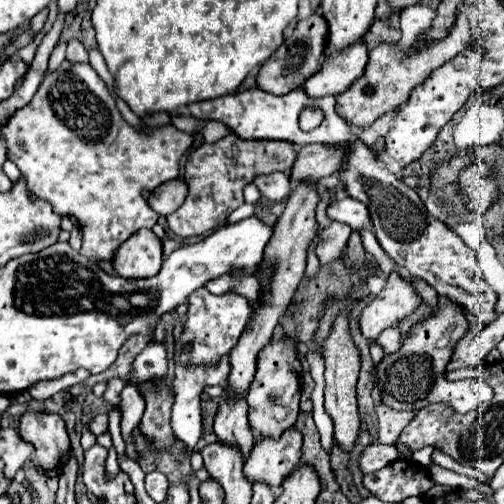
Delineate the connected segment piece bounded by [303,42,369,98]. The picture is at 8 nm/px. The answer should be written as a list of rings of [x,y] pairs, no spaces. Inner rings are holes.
[[[363,42],[345,48],[345,52],[333,52],[325,58],[323,66],[303,82],[303,90],[309,98],[321,98],[327,94],[345,92],[357,78],[363,76],[369,52]]]

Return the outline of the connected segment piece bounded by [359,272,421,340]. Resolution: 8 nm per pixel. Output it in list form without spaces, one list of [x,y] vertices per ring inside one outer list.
[[[397,272],[387,278],[385,288],[363,308],[359,326],[367,340],[377,340],[377,336],[389,328],[397,326],[399,320],[409,316],[419,306],[419,296],[415,288],[405,282]]]

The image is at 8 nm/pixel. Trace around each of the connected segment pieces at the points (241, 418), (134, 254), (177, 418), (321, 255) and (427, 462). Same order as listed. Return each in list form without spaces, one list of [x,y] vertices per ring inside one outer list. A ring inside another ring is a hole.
[[[227,392],[221,398],[219,412],[215,418],[215,434],[219,442],[237,446],[241,450],[243,460],[249,458],[249,452],[253,448],[253,434],[247,420],[247,402],[245,398],[233,400]]]
[[[151,230],[135,232],[121,248],[117,248],[111,264],[115,272],[123,278],[149,278],[161,268],[161,240]]]
[[[223,356],[219,360],[217,366],[177,366],[175,368],[175,380],[173,380],[173,388],[175,388],[175,404],[173,404],[173,416],[171,416],[171,428],[175,432],[177,438],[181,438],[183,442],[187,442],[189,450],[195,448],[199,436],[201,436],[201,392],[205,386],[225,386],[227,384],[227,374],[229,374],[229,362],[227,356]]]
[[[333,220],[327,228],[323,228],[321,242],[315,246],[315,254],[317,254],[319,262],[329,264],[329,262],[337,260],[345,250],[349,234],[351,234],[351,228],[337,220]]]
[[[425,446],[425,448],[421,448],[421,450],[417,450],[417,452],[413,452],[413,462],[415,464],[419,464],[419,466],[423,466],[423,468],[429,468],[431,464],[433,464],[433,460],[431,460],[431,454],[433,454],[433,446]]]

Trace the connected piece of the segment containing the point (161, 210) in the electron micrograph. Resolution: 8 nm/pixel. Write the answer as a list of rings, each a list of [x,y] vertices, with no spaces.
[[[173,180],[173,182],[165,182],[159,188],[155,188],[149,196],[149,206],[157,212],[157,214],[171,214],[175,212],[187,196],[187,186],[183,180]]]

